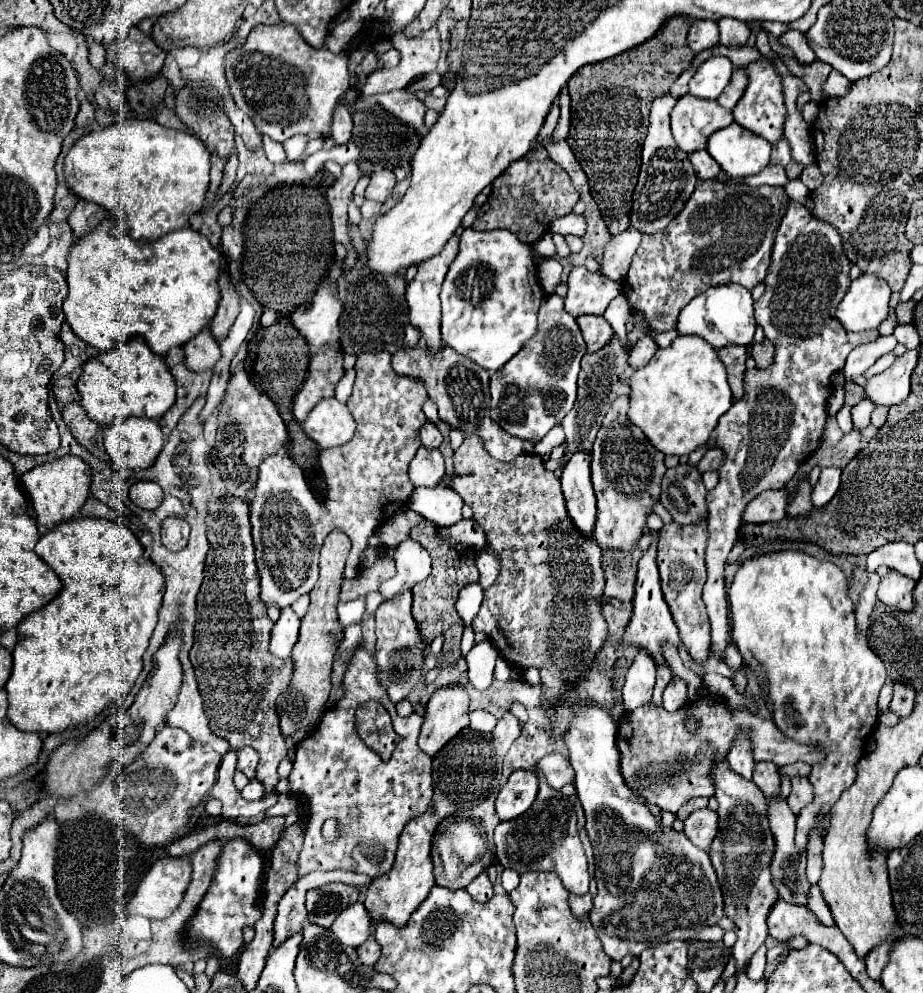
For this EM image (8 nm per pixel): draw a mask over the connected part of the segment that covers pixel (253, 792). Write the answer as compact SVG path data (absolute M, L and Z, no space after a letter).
M249 780L249 784L241 790L241 794L243 794L243 798L247 798L247 800L259 800L261 796L263 796L263 784L259 782L259 780Z

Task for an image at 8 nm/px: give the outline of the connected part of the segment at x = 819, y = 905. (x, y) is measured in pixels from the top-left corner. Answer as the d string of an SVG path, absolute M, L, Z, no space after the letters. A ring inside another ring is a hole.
M811 886L811 890L809 890L807 908L817 916L817 920L821 920L821 924L835 926L835 920L833 920L831 912L829 912L829 906L825 904L825 900L823 900L823 896L821 896L821 892L819 892L817 886Z

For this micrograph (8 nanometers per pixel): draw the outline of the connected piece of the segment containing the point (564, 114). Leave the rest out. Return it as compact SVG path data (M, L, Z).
M567 86L563 87L559 94L560 116L555 128L555 140L561 140L567 136L571 128L571 99L567 90Z

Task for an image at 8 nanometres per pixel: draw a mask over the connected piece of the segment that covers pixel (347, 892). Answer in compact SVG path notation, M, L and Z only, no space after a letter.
M327 884L307 892L307 912L313 924L329 928L335 914L359 900L359 890L347 884Z

